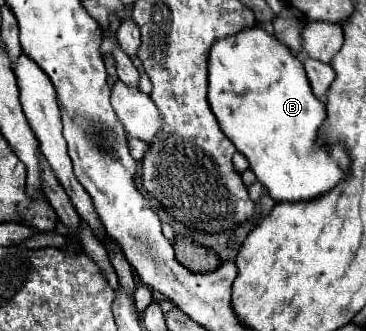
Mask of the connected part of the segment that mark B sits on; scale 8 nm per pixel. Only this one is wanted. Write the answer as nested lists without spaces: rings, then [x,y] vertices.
[[[253,26],[253,28],[247,28],[247,30],[241,30],[233,36],[227,36],[227,38],[221,38],[217,40],[211,50],[209,50],[209,90],[207,90],[207,100],[209,100],[209,106],[213,110],[213,114],[217,116],[217,122],[221,126],[221,130],[227,134],[227,138],[235,144],[235,148],[249,160],[251,164],[251,170],[255,172],[257,180],[269,190],[271,198],[275,202],[299,202],[299,200],[311,200],[311,198],[317,198],[319,194],[325,194],[333,188],[333,184],[337,184],[337,180],[343,180],[343,176],[347,174],[347,168],[349,168],[349,160],[347,160],[347,152],[345,148],[339,148],[339,146],[333,146],[329,150],[325,148],[317,148],[317,130],[321,126],[321,122],[325,120],[327,112],[325,112],[325,104],[321,100],[315,98],[315,94],[311,92],[311,86],[309,86],[309,80],[305,76],[305,68],[303,64],[291,54],[291,50],[281,44],[275,36],[267,34],[263,28],[259,26]]]

